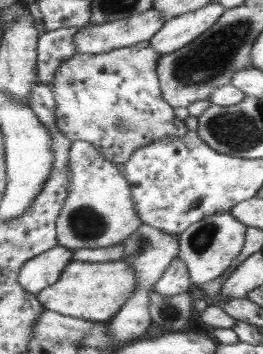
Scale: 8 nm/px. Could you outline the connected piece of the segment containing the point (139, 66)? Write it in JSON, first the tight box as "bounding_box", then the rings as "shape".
{"bounding_box":[52,41,186,164],"shape":[[[144,41],[108,53],[77,53],[66,60],[52,82],[60,133],[73,143],[92,143],[115,164],[130,161],[136,150],[156,140],[186,137],[185,121],[174,115],[174,107],[162,97],[156,73],[160,56],[150,42]]]}

